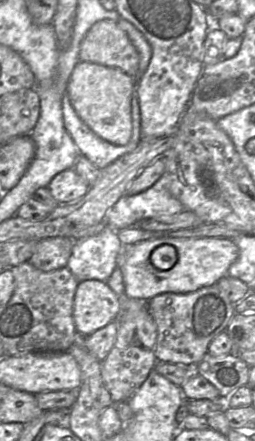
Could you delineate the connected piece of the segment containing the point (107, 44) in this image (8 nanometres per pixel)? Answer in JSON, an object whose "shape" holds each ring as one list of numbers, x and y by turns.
{"shape":[[101,20,87,32,80,44,80,62,116,68,137,77,139,54,127,33,116,22]]}

